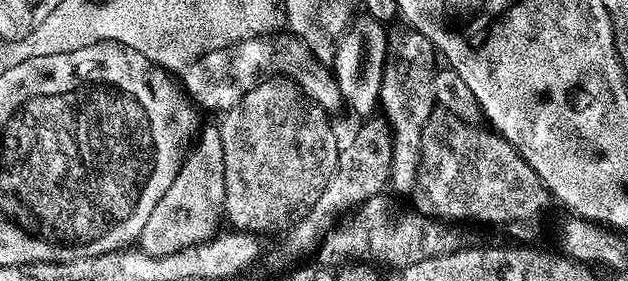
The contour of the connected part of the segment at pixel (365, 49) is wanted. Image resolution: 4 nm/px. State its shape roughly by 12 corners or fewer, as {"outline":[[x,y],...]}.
{"outline":[[358,17],[332,63],[361,120],[378,113],[389,34]]}

